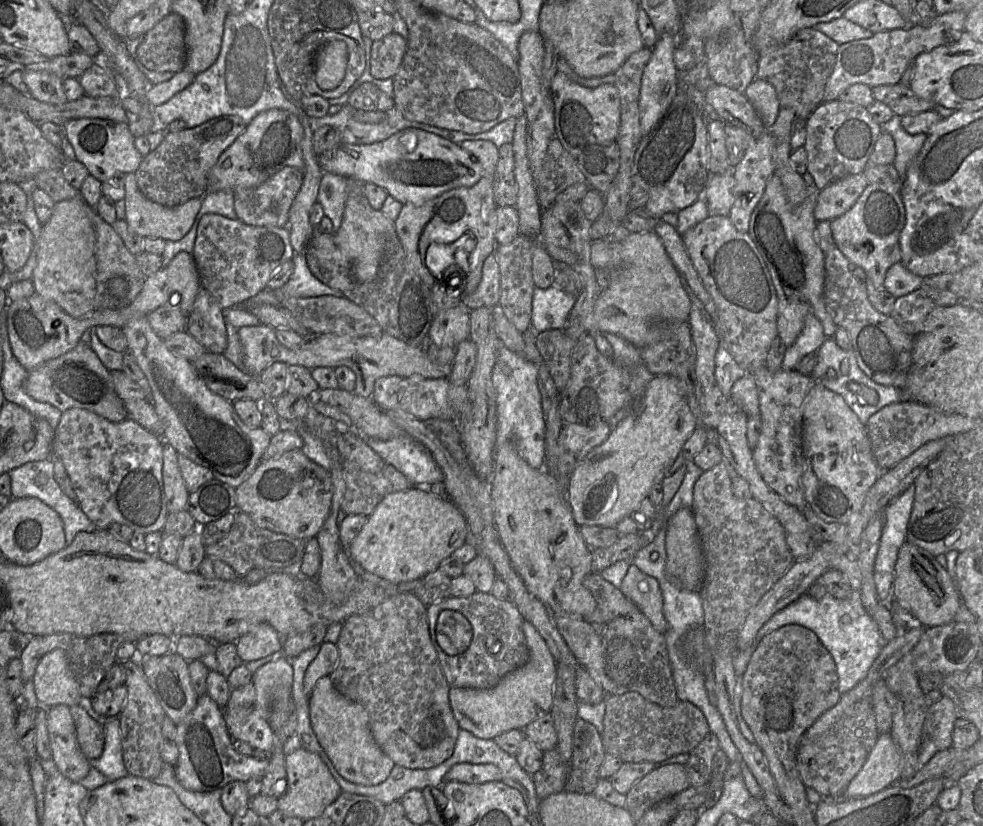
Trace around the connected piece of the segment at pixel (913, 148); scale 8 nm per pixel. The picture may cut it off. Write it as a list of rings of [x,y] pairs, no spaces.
[[[896,114],[889,121],[882,124],[882,130],[891,134],[894,138],[896,156],[893,164],[904,179],[909,164],[920,152],[927,139],[927,134],[909,134],[901,124],[901,116]]]

